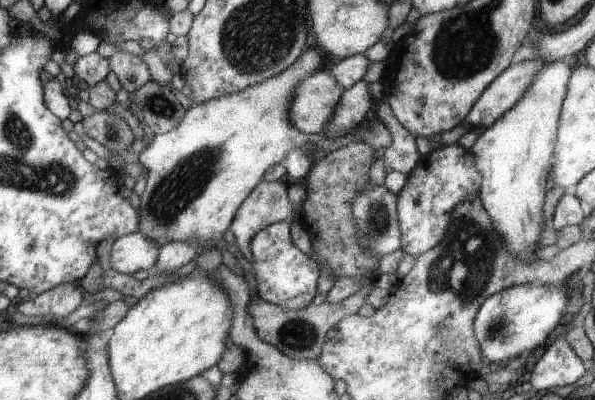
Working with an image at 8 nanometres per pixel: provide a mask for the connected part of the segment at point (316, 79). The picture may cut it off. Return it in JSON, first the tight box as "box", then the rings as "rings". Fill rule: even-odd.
{"box":[290,65,344,136],"rings":[[[328,65],[306,77],[292,99],[290,117],[294,125],[309,135],[322,136],[344,90]]]}

